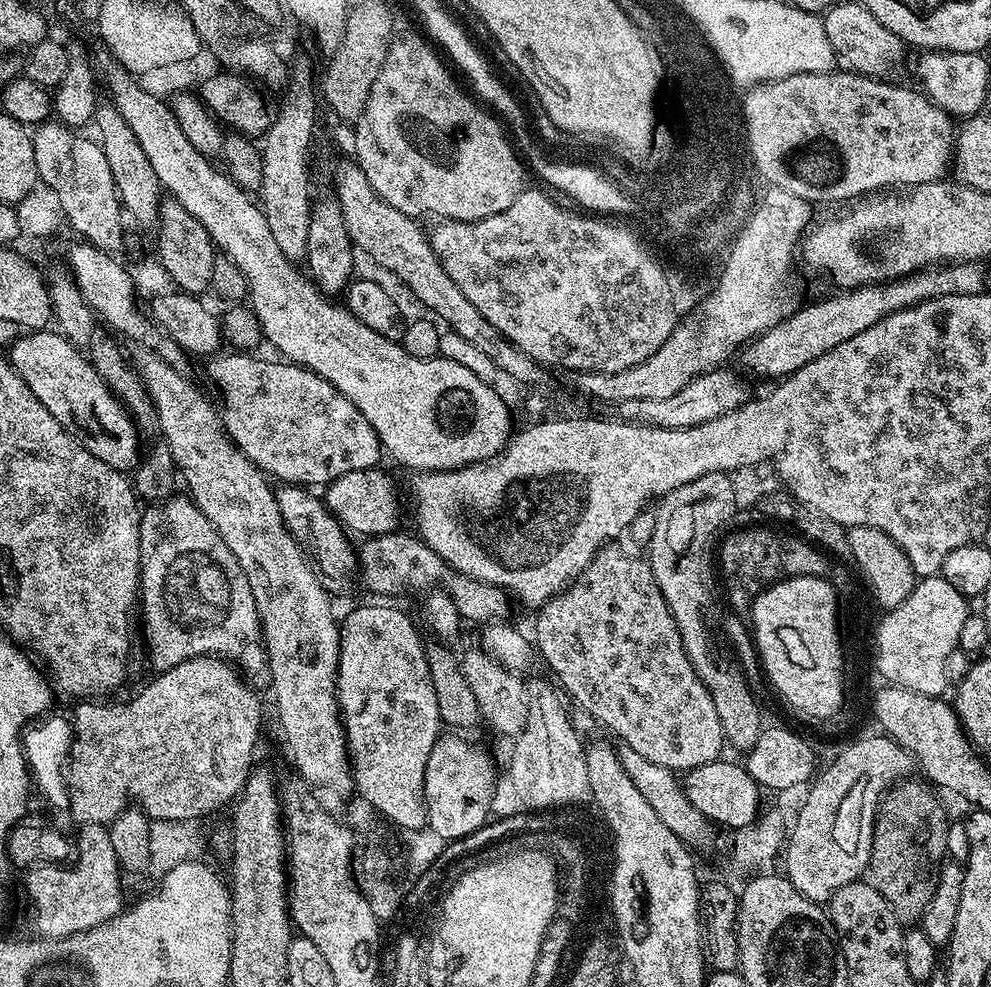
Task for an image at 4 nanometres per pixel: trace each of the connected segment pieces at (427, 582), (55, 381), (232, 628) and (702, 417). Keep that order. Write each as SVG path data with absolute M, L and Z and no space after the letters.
M404 530L369 537L361 544L363 546L358 550L358 574L361 574L368 591L380 595L377 597L396 596L407 588L419 594L439 590L452 599L457 617L464 619L465 616L473 620L476 626L507 621L514 609L513 601L504 589L456 572L441 556L434 554L434 550L425 546L422 540L412 534L407 536Z
M28 330L20 334L6 355L22 382L30 386L34 398L38 398L94 458L102 458L106 466L125 474L135 469L142 451L136 441L138 429L129 411L108 388L91 361L66 337L56 330Z
M172 494L166 500L145 507L140 513L140 591L138 593L139 611L144 611L144 644L148 647L148 660L156 667L157 673L178 666L178 662L186 662L195 656L218 656L235 666L251 688L257 693L264 694L271 689L270 662L268 652L264 648L264 627L260 625L260 615L254 606L254 594L250 594L250 582L246 582L246 574L242 574L242 566L238 566L238 558L230 554L230 546L222 542L218 530L202 514L202 510L187 495Z
M721 366L710 372L696 376L678 394L671 398L642 398L627 400L615 405L614 412L619 419L634 424L652 424L656 428L693 428L702 422L710 422L714 418L722 418L722 414L730 414L748 403L750 393L744 384L732 384L731 367Z

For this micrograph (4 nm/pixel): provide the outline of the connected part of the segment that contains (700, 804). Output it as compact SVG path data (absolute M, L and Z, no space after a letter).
M711 760L697 768L687 769L683 777L684 793L690 802L694 802L694 810L701 812L713 825L720 824L727 830L745 828L755 824L761 811L760 794L762 788L751 777L743 763L733 760Z

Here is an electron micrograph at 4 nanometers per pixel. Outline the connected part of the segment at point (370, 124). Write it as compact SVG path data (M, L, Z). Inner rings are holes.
M397 35L395 39L389 43L386 62L382 62L382 70L378 70L378 78L374 78L374 86L370 90L370 96L366 98L366 106L362 110L360 119L355 121L355 163L365 172L366 178L369 179L370 186L373 187L373 190L376 191L381 200L386 201L390 206L394 206L394 210L402 210L402 214L413 218L432 215L432 218L442 220L481 220L490 214L498 214L502 210L506 210L506 206L510 206L510 202L514 202L514 198L518 198L518 194L524 191L526 187L526 181L524 181L526 168L513 145L513 141L506 135L501 121L497 119L491 111L481 107L471 95L468 97L467 94L456 85L455 78L448 73L449 65L445 63L443 59L440 61L439 58L436 57L437 49L433 47L423 35L420 35L421 37L399 36L400 35Z

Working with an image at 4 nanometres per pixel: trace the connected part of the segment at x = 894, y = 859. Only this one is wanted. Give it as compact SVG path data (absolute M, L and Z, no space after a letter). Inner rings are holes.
M915 780L900 781L881 797L869 856L870 882L886 898L896 920L904 926L921 921L933 897L940 868L947 859L946 835L950 823L938 794L923 781Z

